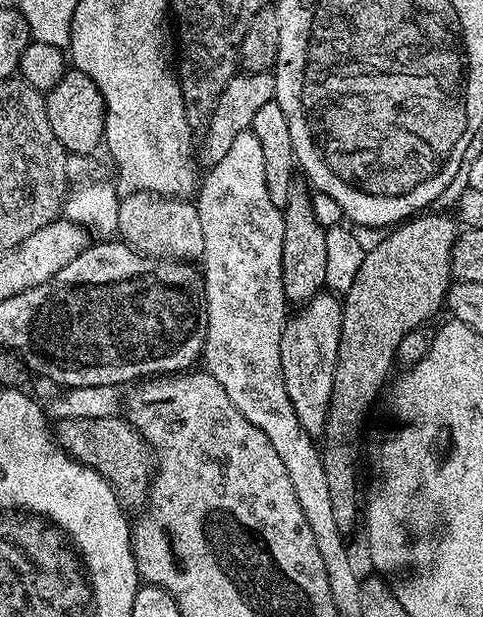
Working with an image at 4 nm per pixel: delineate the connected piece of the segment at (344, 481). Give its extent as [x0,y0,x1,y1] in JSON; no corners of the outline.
[320,212,459,535]

